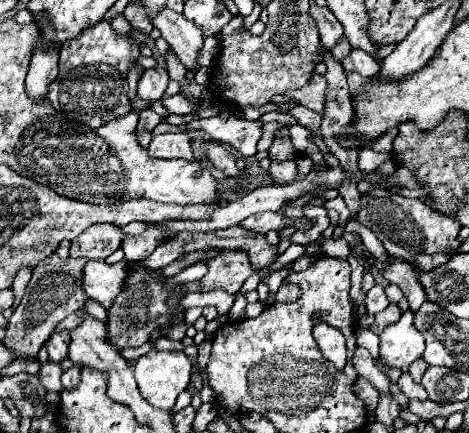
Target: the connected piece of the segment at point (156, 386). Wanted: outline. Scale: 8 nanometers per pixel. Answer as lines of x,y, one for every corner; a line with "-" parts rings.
156,351
142,355
136,361
134,377
142,397
158,407
170,411
176,397
190,383
190,359
182,351

